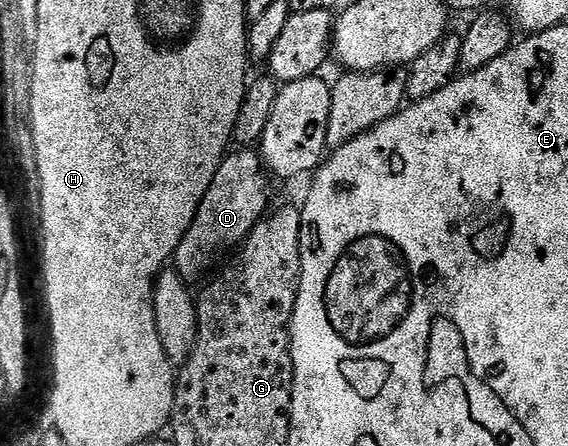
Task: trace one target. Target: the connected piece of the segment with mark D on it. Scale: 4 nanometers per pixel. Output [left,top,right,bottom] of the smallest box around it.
[175,149,269,281]

